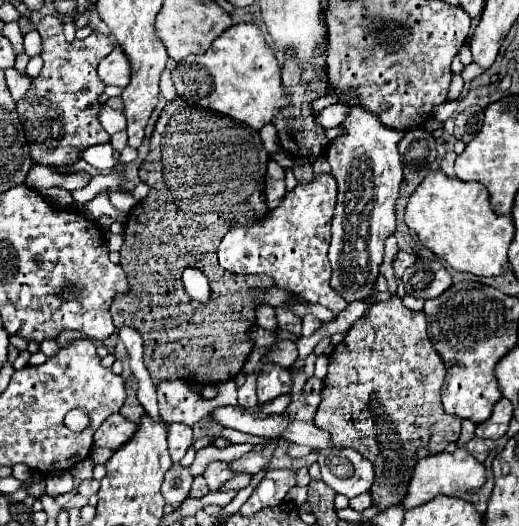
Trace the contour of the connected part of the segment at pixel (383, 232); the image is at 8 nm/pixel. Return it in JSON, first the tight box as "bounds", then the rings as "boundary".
{"bounds":[326,86,404,302],"boundary":[[[330,86],[328,94],[336,98],[336,104],[344,104],[348,108],[346,120],[338,124],[342,134],[336,136],[326,150],[326,160],[332,166],[332,174],[338,182],[338,204],[328,250],[332,264],[330,284],[346,298],[346,302],[354,302],[370,294],[382,262],[384,240],[396,230],[394,202],[402,182],[398,142],[402,140],[404,132],[382,126],[378,114],[366,110],[360,102],[350,104],[338,90],[332,90]]]}

